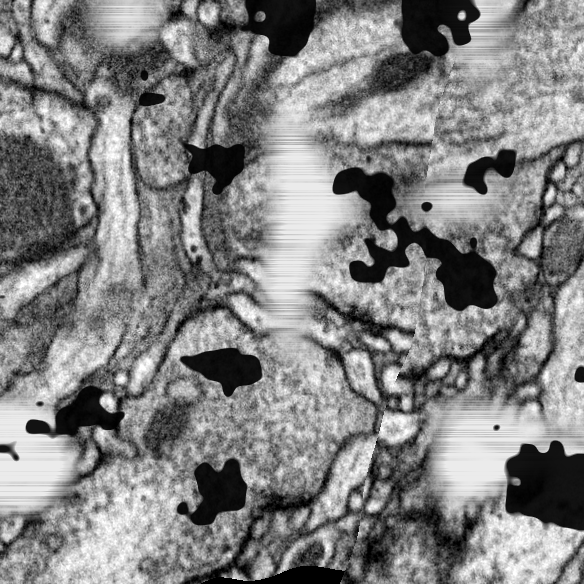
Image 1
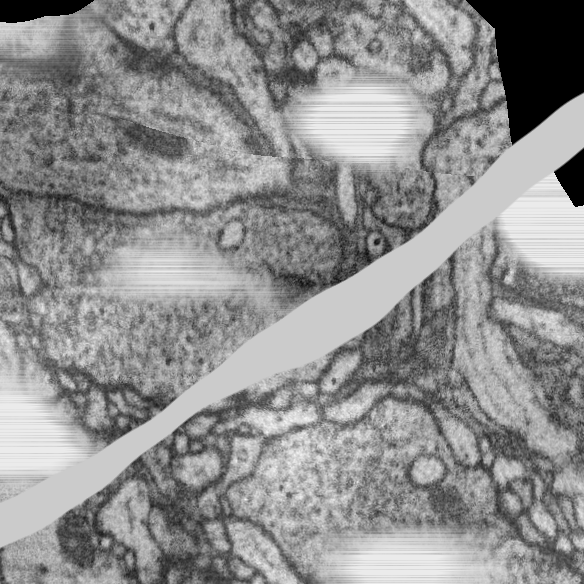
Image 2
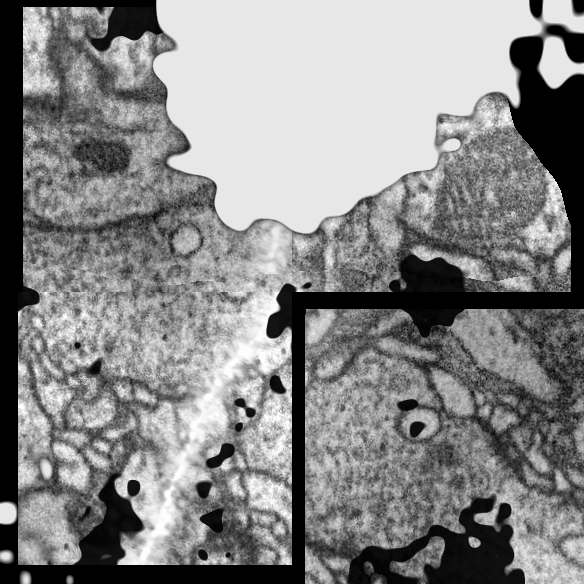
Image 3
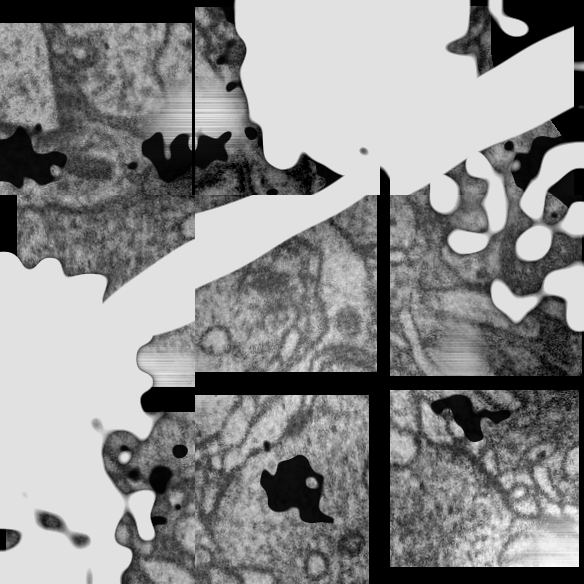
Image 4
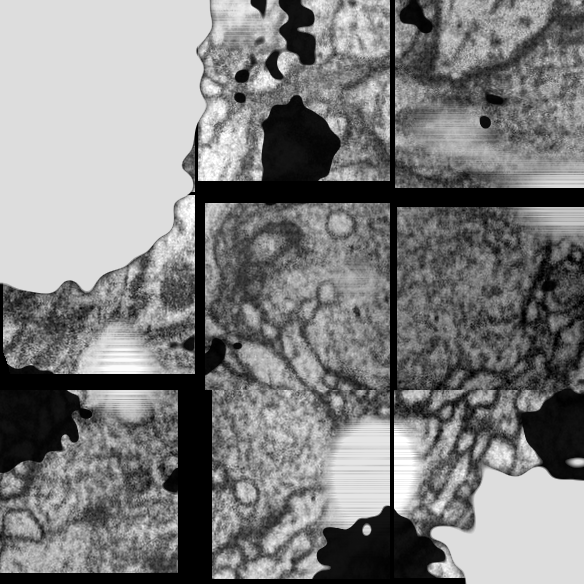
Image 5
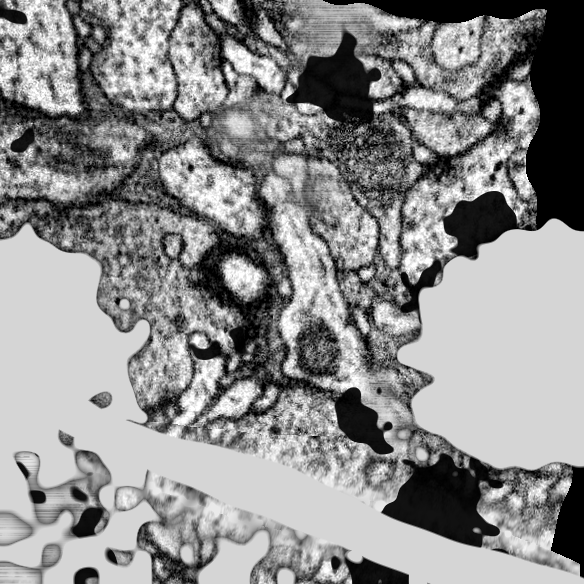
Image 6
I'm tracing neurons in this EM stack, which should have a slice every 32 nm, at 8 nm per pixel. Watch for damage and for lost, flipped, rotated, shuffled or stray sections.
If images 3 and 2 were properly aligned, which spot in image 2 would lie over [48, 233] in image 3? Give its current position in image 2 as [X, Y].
[91, 209]

